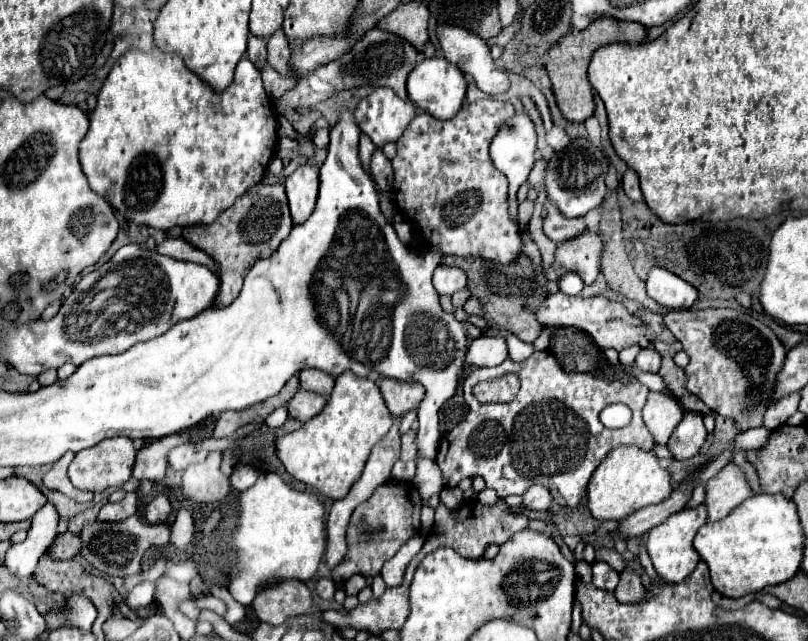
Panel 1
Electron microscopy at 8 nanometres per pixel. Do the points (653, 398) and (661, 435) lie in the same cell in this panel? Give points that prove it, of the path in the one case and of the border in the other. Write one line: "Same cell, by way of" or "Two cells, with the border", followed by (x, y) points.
Same cell, by way of (660, 417)

